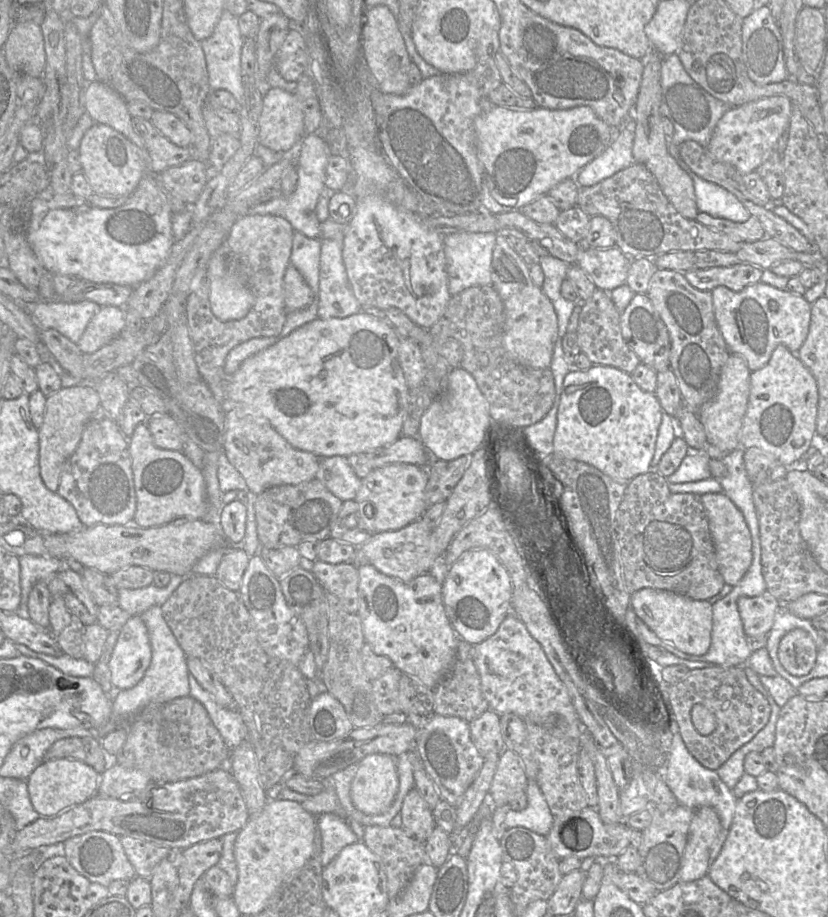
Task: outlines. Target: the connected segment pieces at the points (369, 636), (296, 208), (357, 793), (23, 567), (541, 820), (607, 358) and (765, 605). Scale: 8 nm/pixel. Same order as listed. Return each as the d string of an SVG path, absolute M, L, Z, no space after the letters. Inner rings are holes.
M369 564L358 567L358 573L359 609L357 615L362 623L365 642L375 654L388 657L395 668L433 690L453 667L459 637L443 604L441 581L430 573L424 573L405 582L387 576Z
M310 134L302 138L300 140L300 151L298 152L296 161L298 180L294 192L286 198L281 195L276 195L267 201L256 204L248 210L248 214L280 216L286 219L295 231L302 233L307 238L320 238L320 222L316 217L315 208L319 197L327 192L324 180L328 156L328 144L321 137Z
M370 754L359 763L351 783L354 806L368 815L386 812L399 791L399 776L395 758L385 754Z
M35 555L19 557L21 579L21 603L16 612L21 617L27 617L27 601L33 586L38 582L46 582L60 571L68 570L63 560Z
M528 780L525 793L527 807L521 811L507 811L505 825L508 829L525 827L546 836L552 827L554 816L536 780Z
M596 288L592 297L583 303L579 315L576 331L578 344L581 352L585 353L594 365L612 366L631 374L642 362L623 338L620 315L609 293Z
M768 590L755 597L740 597L737 606L745 634L748 637L767 635L780 605L781 602Z

